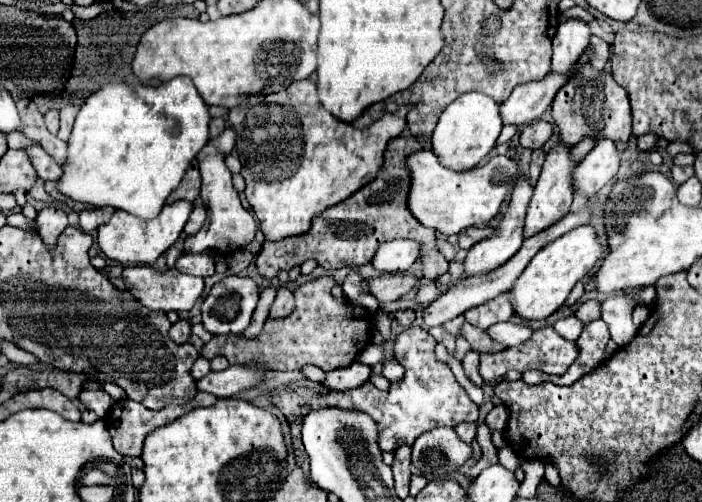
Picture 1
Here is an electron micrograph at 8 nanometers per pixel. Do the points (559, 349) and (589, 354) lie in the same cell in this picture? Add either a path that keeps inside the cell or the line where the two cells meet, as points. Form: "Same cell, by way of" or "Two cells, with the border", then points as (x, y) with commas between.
Two cells, with the border (526, 372), (529, 370), (540, 370), (554, 376), (565, 374), (579, 356), (579, 348), (575, 342)

